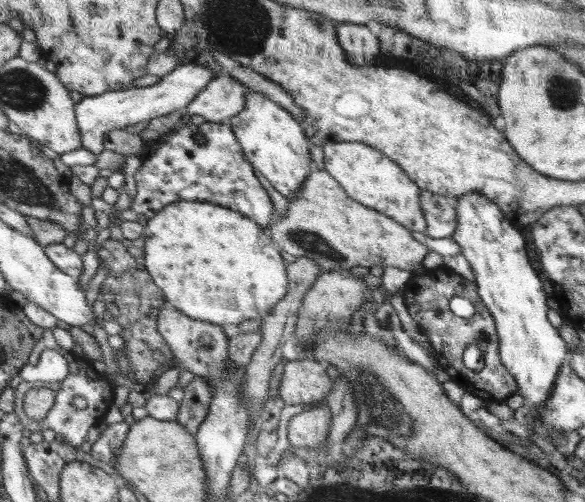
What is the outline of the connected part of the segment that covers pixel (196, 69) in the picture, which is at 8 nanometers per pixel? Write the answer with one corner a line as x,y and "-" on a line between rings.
187,63
175,67
169,74
157,83
147,87
134,87
109,91
92,97
83,97
76,102
76,120
82,133
83,147
95,155
104,151
104,135
117,129
124,129
128,125
137,124
142,120
151,120
156,116
163,116
175,112
179,108
186,108
201,91
208,86
213,78
217,78
209,68
197,63

